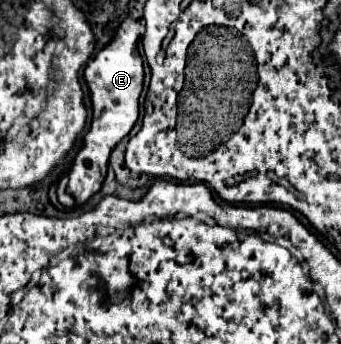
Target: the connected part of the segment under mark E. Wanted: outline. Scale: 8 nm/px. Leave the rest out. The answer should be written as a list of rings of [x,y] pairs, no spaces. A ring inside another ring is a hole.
[[[127,17],[117,27],[113,39],[85,65],[83,79],[91,93],[91,125],[83,137],[83,147],[77,151],[73,167],[69,171],[67,192],[75,199],[75,207],[83,205],[101,189],[107,173],[107,161],[113,147],[129,135],[139,117],[139,98],[143,89],[143,57],[137,49],[143,25],[133,17]]]

